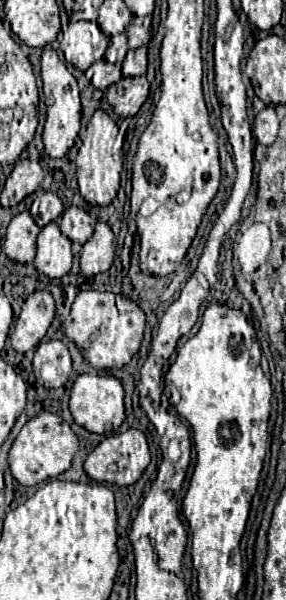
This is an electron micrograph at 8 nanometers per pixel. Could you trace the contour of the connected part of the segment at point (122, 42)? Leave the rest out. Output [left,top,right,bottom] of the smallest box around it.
[104,33,128,64]

